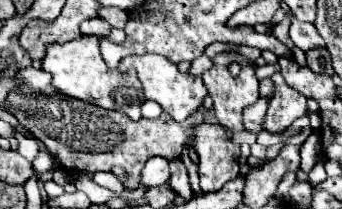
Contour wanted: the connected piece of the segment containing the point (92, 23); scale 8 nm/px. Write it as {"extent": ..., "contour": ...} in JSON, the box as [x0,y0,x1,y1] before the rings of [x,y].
{"extent":[80,18,110,36],"contour":[[[92,18],[92,20],[84,20],[80,24],[80,32],[82,34],[96,34],[96,36],[108,36],[110,24],[102,18]]]}

